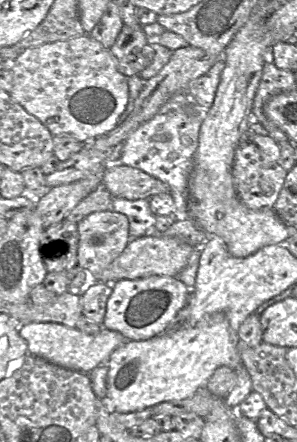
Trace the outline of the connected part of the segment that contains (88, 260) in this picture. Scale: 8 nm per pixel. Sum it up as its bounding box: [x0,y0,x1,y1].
[77,210,129,278]

